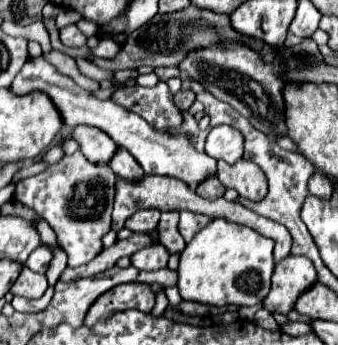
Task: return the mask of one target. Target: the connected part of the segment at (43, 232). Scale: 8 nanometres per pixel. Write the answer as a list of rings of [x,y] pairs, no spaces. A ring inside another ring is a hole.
[[[38,221],[38,223],[34,223],[34,225],[36,225],[36,229],[38,229],[40,237],[42,237],[42,243],[44,243],[46,247],[56,249],[56,247],[58,247],[58,243],[56,243],[56,235],[54,235],[54,231],[46,225],[46,221]]]

